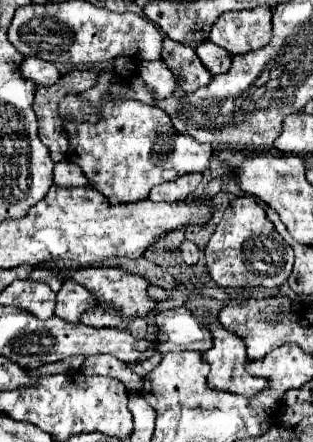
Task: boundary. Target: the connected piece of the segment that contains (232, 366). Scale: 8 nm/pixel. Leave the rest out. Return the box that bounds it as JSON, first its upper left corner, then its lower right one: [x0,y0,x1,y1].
[202,319,266,397]

